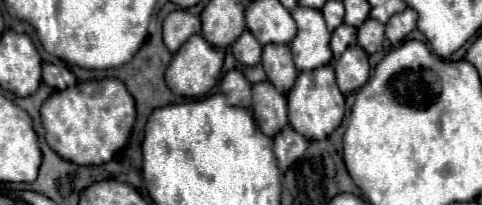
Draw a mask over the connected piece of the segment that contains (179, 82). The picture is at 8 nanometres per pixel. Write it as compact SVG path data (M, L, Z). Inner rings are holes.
M195 34L193 38L189 38L189 42L185 42L185 46L181 46L181 50L177 50L177 54L173 54L173 60L165 72L165 82L169 90L177 96L185 96L185 98L205 96L217 84L223 68L223 60L225 60L223 48L217 50L213 44L205 42L201 34Z

